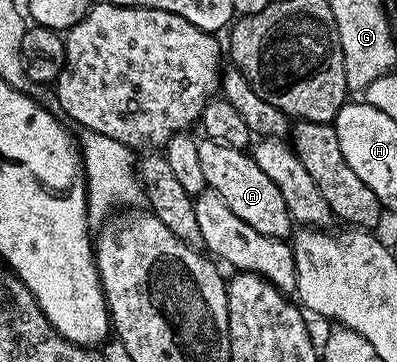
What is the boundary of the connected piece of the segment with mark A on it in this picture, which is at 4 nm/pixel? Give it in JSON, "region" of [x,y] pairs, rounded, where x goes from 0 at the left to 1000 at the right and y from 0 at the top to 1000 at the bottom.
{"region":[[[511,384],[501,390],[496,439],[506,439],[506,475],[521,497],[519,519],[557,539],[557,550],[577,561],[577,575],[587,580],[587,594],[597,594],[597,605],[617,605],[617,616],[627,616],[637,638],[657,638],[657,649],[678,655],[713,660],[725,652],[723,641],[736,641],[728,572],[718,572],[708,528],[698,528],[688,494],[678,494],[678,483],[668,483],[668,472],[647,461],[630,420]]]}

